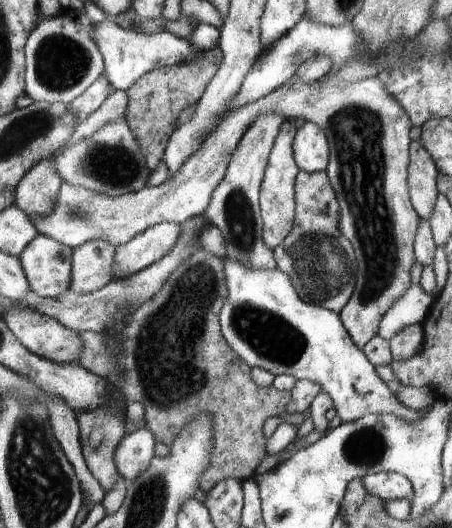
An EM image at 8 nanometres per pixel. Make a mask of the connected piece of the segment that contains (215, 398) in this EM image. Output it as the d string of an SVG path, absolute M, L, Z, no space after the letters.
M200 246L183 264L171 274L151 300L127 318L121 330L121 342L109 340L104 333L83 331L79 338L83 340L83 354L79 362L88 371L99 376L110 385L121 390L123 398L138 402L143 407L143 416L147 429L151 431L156 442L165 444L167 448L175 442L175 436L199 414L211 414L213 426L213 450L211 460L203 476L199 478L199 488L208 492L219 481L233 478L241 482L254 478L259 464L263 462L267 452L267 440L263 434L263 424L267 418L279 416L281 424L293 424L299 428L303 424L302 414L287 412L287 404L291 402L290 391L277 390L273 385L268 388L257 386L251 379L251 367L247 366L231 348L219 324L219 312L227 298L226 276L223 274L223 257L205 250Z

